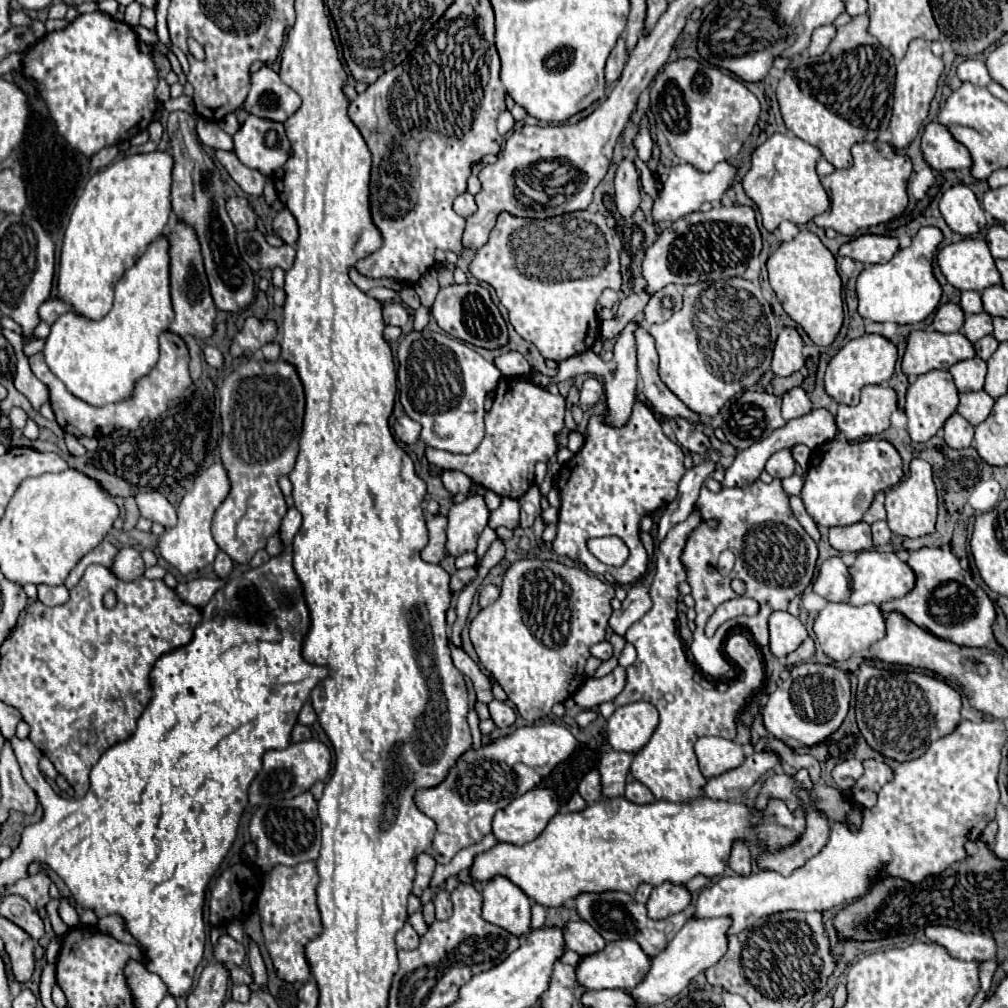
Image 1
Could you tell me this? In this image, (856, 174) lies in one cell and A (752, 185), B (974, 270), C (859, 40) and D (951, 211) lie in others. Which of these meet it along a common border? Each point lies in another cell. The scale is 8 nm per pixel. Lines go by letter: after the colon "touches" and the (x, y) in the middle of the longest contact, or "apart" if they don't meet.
A: touches (827, 195)
B: apart
C: touches (852, 155)
D: apart

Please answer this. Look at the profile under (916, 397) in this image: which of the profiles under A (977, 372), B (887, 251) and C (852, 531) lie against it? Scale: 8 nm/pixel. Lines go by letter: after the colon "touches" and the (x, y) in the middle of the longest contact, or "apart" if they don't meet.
A: touches (953, 381)
B: apart
C: apart

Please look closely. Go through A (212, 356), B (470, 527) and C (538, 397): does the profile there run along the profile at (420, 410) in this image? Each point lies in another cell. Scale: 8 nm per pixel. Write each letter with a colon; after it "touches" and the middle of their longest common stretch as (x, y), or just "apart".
A: apart
B: apart
C: touches (463, 452)

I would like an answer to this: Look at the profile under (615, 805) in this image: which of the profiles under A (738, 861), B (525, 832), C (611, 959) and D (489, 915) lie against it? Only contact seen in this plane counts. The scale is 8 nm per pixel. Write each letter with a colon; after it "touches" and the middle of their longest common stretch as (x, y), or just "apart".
A: touches (731, 848)
B: touches (533, 838)
C: apart
D: touches (513, 883)

